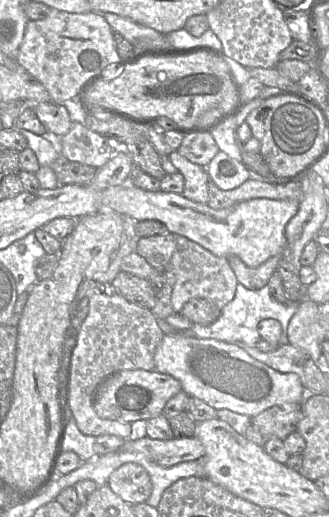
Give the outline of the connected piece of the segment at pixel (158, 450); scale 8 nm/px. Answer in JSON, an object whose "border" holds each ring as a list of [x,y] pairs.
{"border":[[[148,436],[137,440],[126,439],[118,451],[142,454],[149,461],[162,467],[194,461],[204,455],[204,447],[195,436],[173,437],[169,440],[152,439]]]}

